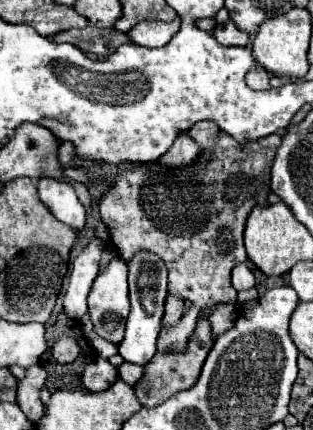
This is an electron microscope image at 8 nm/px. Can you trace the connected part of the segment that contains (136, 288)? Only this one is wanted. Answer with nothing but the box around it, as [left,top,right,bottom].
[118,252,168,364]

